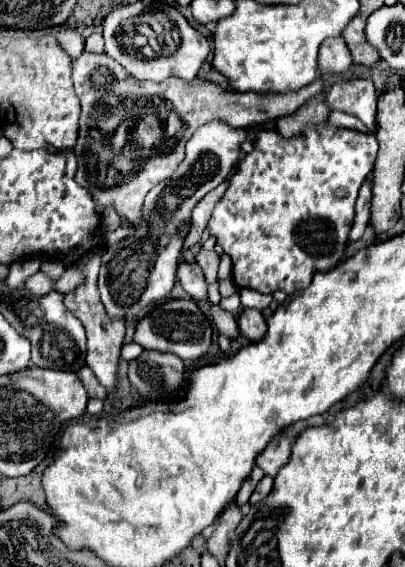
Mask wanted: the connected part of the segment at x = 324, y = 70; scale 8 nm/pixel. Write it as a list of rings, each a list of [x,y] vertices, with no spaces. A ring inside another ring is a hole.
[[[341,36],[335,40],[325,40],[321,44],[321,48],[325,48],[325,56],[319,56],[319,74],[321,76],[323,74],[341,74],[353,64],[349,48]]]

